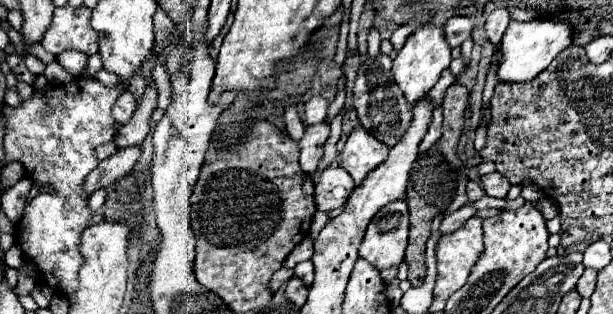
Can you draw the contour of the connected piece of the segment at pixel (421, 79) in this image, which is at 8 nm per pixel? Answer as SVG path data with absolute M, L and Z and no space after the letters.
M420 26L404 44L404 48L398 52L394 66L392 66L392 74L396 84L402 88L406 100L410 104L416 104L442 76L442 72L448 68L452 56L450 56L452 48L446 42L446 32L442 26Z

